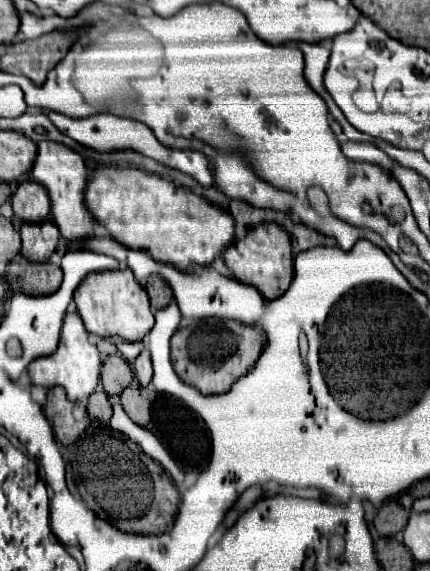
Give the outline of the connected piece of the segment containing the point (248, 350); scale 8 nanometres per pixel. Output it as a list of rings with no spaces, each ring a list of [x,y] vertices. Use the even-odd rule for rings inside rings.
[[[207,318],[179,328],[171,338],[171,362],[181,380],[195,386],[201,394],[223,394],[235,378],[247,374],[263,348],[263,332],[235,320]]]

